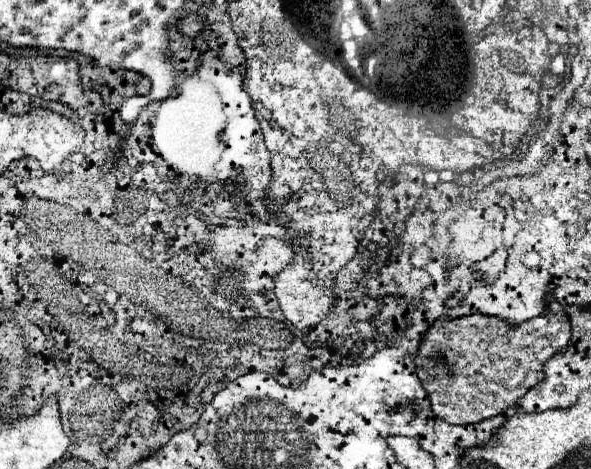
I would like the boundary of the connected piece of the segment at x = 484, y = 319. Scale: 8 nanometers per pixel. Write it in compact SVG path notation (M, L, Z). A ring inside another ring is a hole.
M548 296L548 314L522 324L508 324L478 312L454 320L440 318L418 352L418 374L430 392L436 416L448 424L474 424L502 414L532 386L540 384L544 364L554 354L566 352L568 342L570 320L554 296Z

